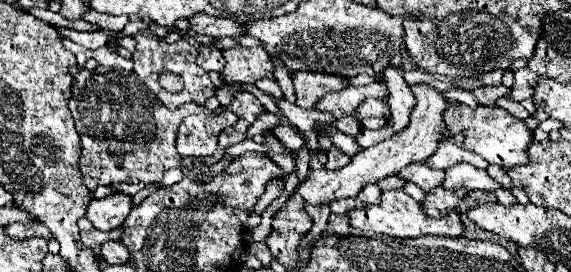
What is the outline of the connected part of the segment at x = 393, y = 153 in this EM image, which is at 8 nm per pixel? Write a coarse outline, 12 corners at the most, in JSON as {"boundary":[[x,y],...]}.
{"boundary":[[415,84],[405,130],[361,150],[345,168],[309,170],[295,188],[311,206],[423,162],[445,132],[447,100]]}

